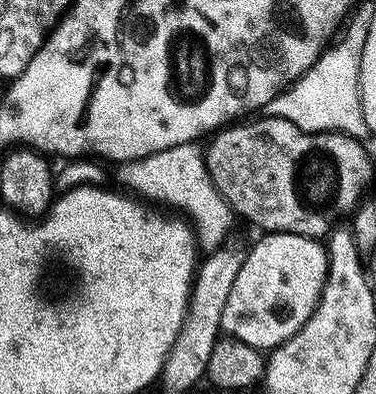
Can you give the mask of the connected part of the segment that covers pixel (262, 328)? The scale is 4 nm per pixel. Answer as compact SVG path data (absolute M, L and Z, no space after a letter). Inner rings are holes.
M266 234L246 255L244 268L232 284L228 308L224 308L222 329L244 344L273 352L296 337L316 312L330 271L330 256L321 241L292 236Z

